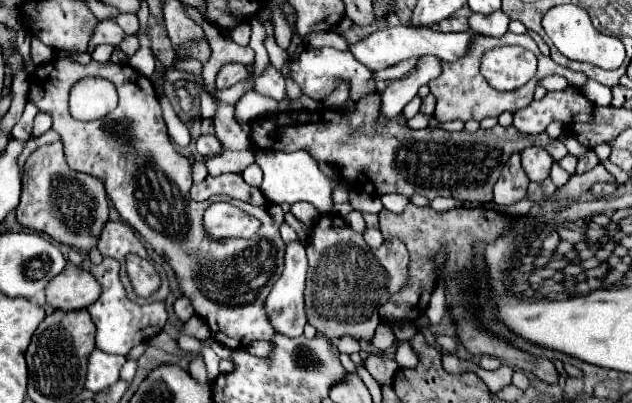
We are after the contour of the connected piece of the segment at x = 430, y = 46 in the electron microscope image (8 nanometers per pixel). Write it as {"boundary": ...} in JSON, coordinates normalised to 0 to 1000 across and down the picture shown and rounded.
{"boundary":[[[611,67],[601,77],[592,77],[589,87],[582,87],[579,97],[557,107],[554,127],[560,132],[560,141],[576,156],[585,176],[601,176],[611,166],[620,166],[639,146],[652,146],[652,141],[665,141],[665,136],[696,136],[696,146],[703,151],[722,151],[731,146],[734,136],[741,136],[744,112],[747,112],[750,92],[744,77],[731,77],[731,82],[693,82],[684,72],[655,72],[655,67]]]}

